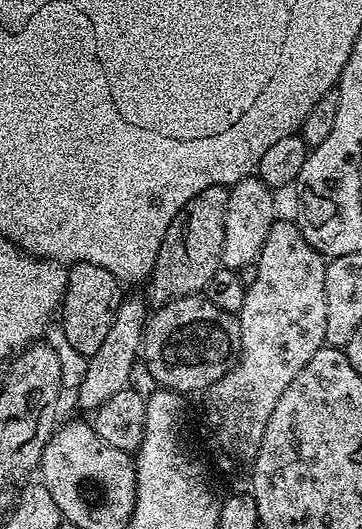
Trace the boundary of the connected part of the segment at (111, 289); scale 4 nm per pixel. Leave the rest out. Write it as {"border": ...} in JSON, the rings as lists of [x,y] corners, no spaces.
{"border":[[[74,263],[66,274],[66,293],[62,297],[60,316],[62,315],[62,337],[66,345],[82,359],[96,355],[100,343],[108,336],[108,327],[116,319],[118,304],[123,301],[120,282],[108,271],[96,267],[96,263]]]}

